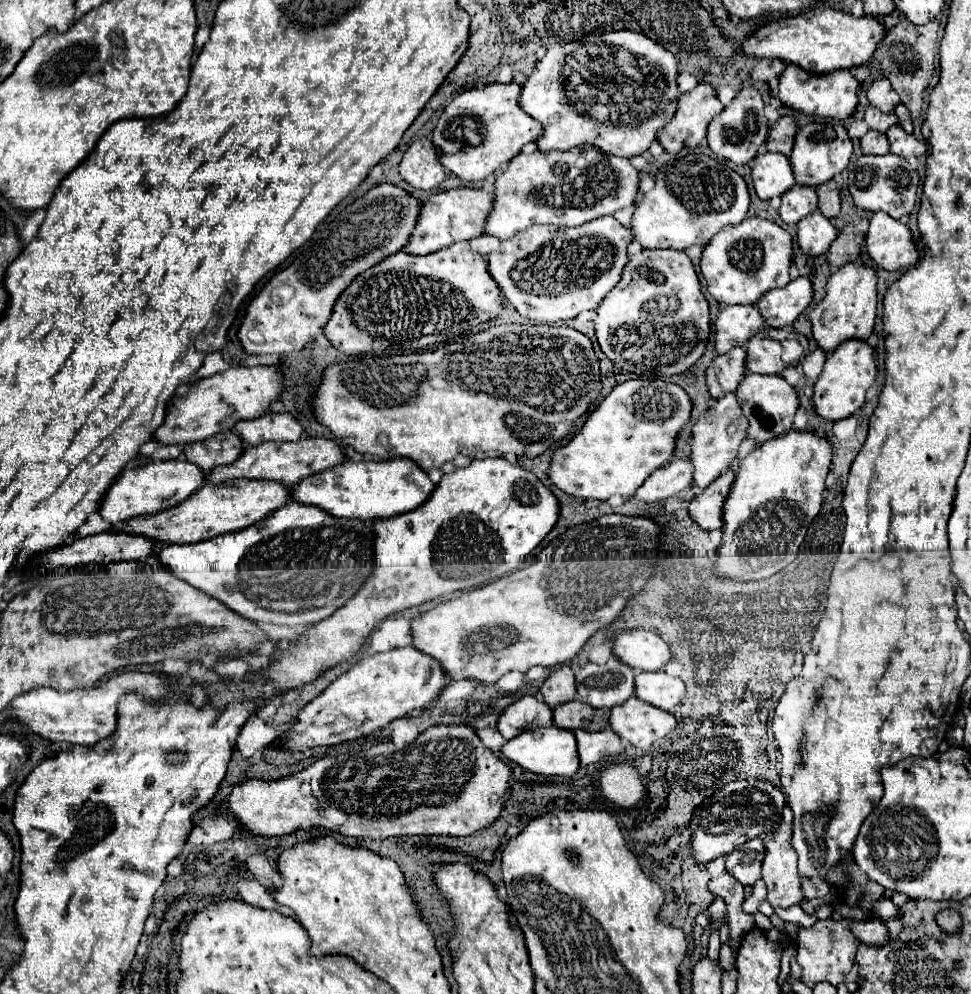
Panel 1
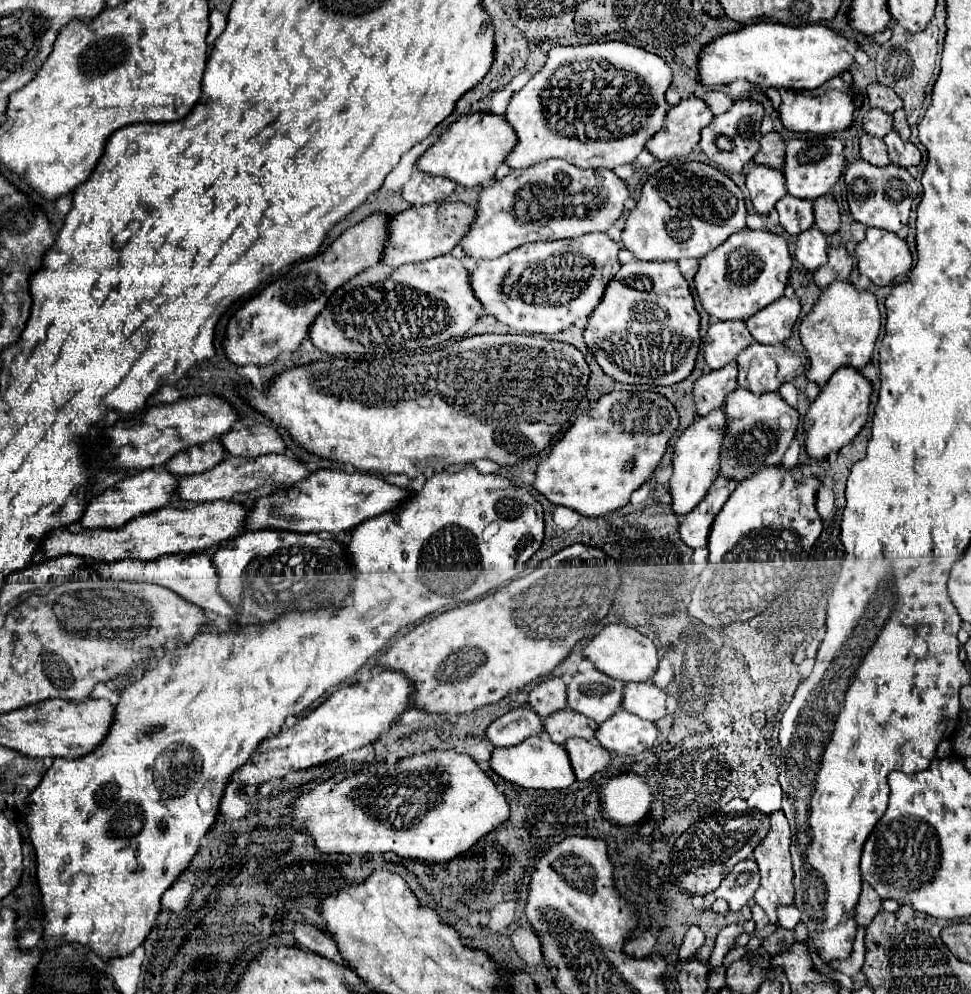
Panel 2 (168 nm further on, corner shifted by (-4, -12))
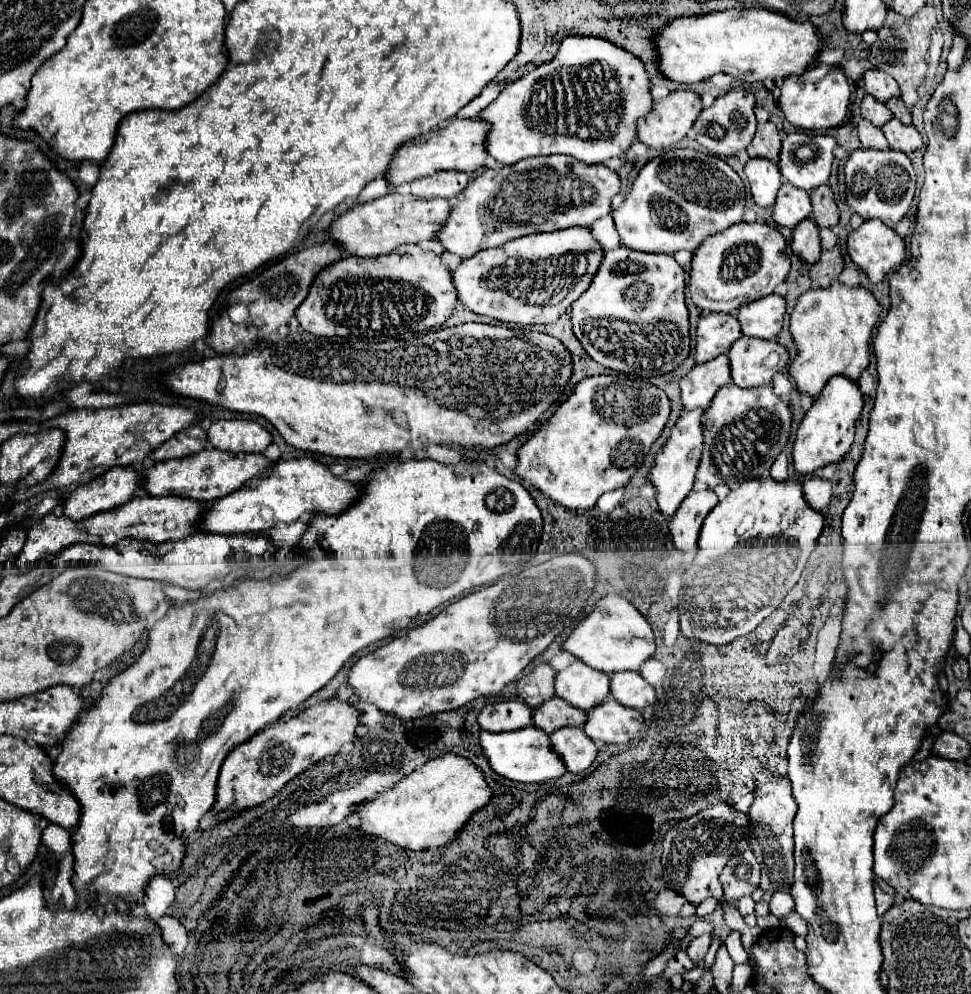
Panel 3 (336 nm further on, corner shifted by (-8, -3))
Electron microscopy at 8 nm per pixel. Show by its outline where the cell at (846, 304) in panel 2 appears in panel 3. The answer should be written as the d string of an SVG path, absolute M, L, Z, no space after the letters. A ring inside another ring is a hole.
M834 281L828 289L810 289L798 297L790 313L790 335L798 349L790 363L790 375L800 393L818 397L830 377L842 375L858 381L870 363L872 329L880 317L880 303L864 287L846 287Z

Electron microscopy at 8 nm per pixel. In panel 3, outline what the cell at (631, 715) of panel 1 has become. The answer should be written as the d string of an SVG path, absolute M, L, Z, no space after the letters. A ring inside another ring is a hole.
M608 697L586 713L584 733L594 743L628 743L640 735L642 723L640 711L628 709L614 697Z

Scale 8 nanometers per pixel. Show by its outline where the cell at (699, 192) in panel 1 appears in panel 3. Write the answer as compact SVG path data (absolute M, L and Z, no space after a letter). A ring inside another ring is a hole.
M666 149L654 159L650 159L632 183L630 193L624 203L612 213L614 225L620 233L622 245L634 251L646 253L666 253L674 255L680 249L694 251L704 237L720 233L730 225L742 221L744 215L744 183L738 173L720 157L706 155L694 149Z

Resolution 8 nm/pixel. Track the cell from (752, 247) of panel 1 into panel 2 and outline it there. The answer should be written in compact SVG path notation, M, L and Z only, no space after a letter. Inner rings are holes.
M744 228L700 258L694 284L702 306L710 316L718 320L748 320L784 294L790 268L792 258L782 236Z

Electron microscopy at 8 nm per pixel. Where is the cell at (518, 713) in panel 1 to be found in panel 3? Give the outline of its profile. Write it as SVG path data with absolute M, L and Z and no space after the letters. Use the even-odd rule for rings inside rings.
M498 701L488 703L478 713L478 725L484 731L502 733L524 729L532 723L532 711L522 701Z

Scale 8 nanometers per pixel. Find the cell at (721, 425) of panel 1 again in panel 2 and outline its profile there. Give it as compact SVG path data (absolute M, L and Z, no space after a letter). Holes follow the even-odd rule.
M714 410L708 416L698 416L698 420L688 426L674 446L672 468L674 474L670 478L670 494L674 498L672 510L680 516L688 514L710 490L712 482L718 476L718 464L722 454L722 436L726 434L726 414L724 410Z

